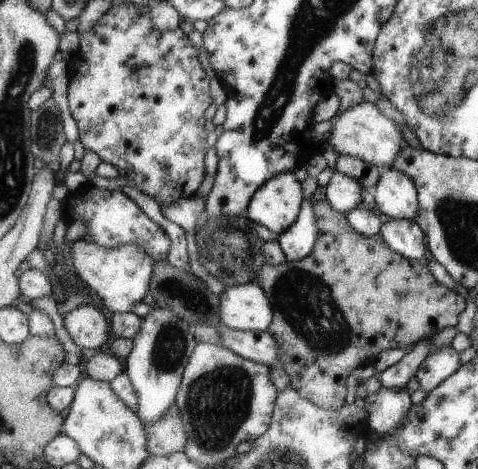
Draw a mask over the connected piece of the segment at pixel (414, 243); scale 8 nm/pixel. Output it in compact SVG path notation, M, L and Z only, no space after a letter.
M389 219L381 225L379 232L383 240L400 256L420 259L425 252L423 231L409 219Z

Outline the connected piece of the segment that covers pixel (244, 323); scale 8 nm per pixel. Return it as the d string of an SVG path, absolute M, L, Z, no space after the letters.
M252 280L225 287L217 296L221 326L236 331L265 331L273 318L269 298Z

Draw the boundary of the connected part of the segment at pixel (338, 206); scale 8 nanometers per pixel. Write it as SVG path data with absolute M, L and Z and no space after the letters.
M333 171L325 187L326 199L331 208L337 212L346 213L361 200L367 200L369 195L361 188L358 180Z

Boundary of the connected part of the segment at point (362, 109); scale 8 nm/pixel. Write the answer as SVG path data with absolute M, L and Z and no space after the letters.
M361 101L342 110L332 122L326 142L331 145L337 155L355 157L381 170L390 168L397 159L398 152L407 144L397 130L395 122L387 119L373 103L368 101Z

